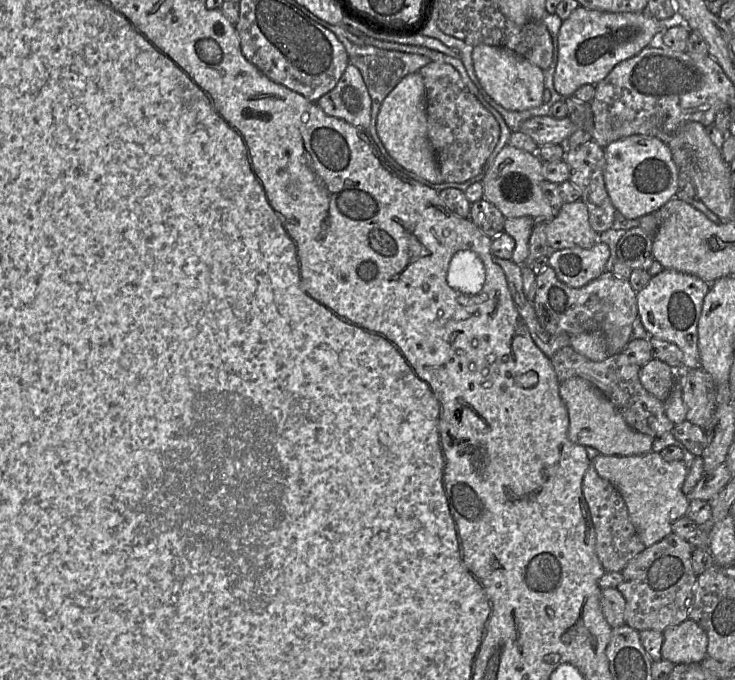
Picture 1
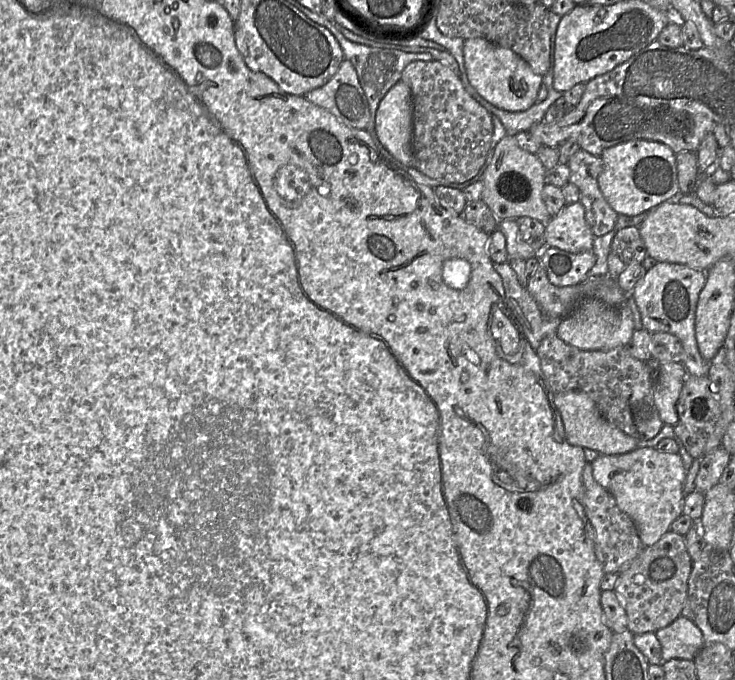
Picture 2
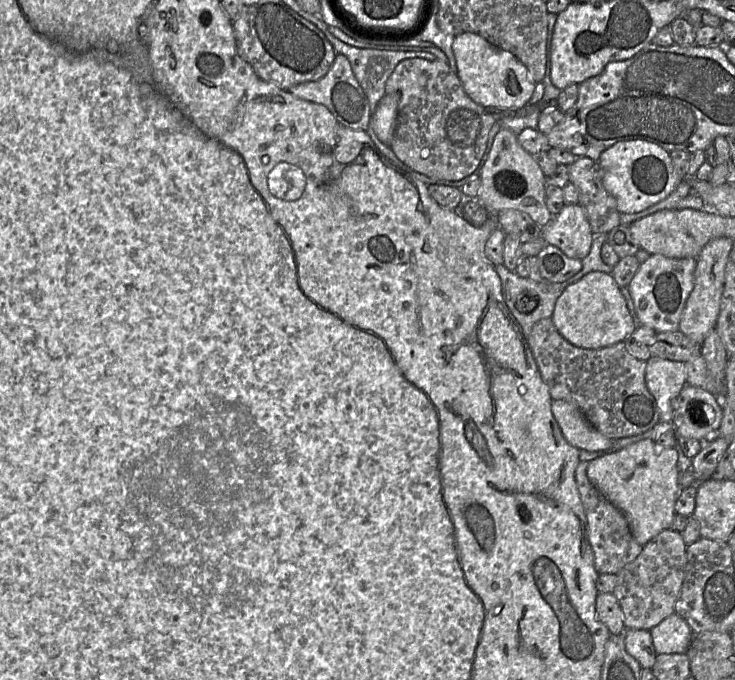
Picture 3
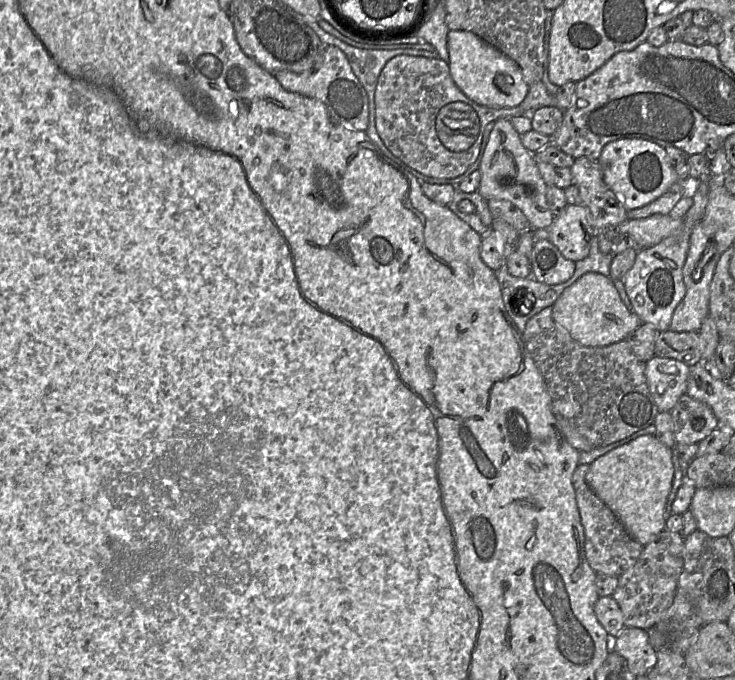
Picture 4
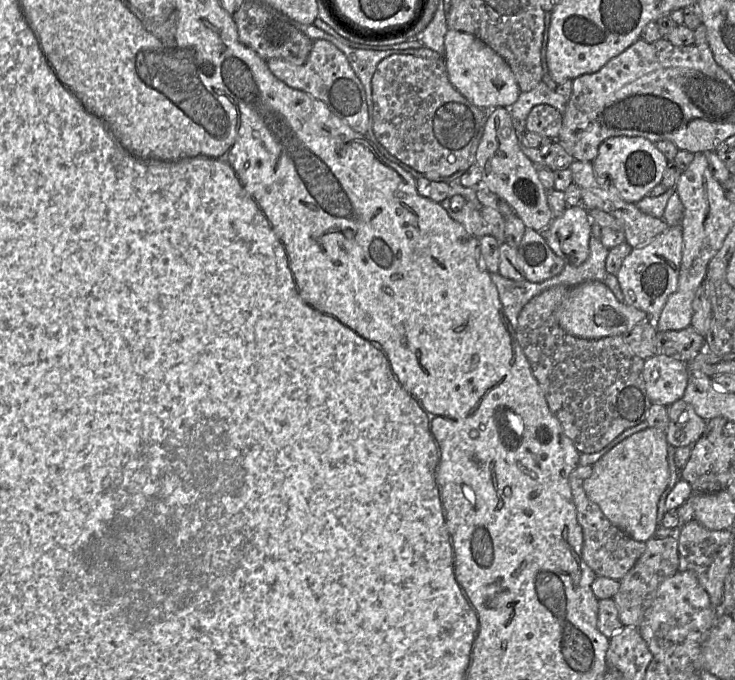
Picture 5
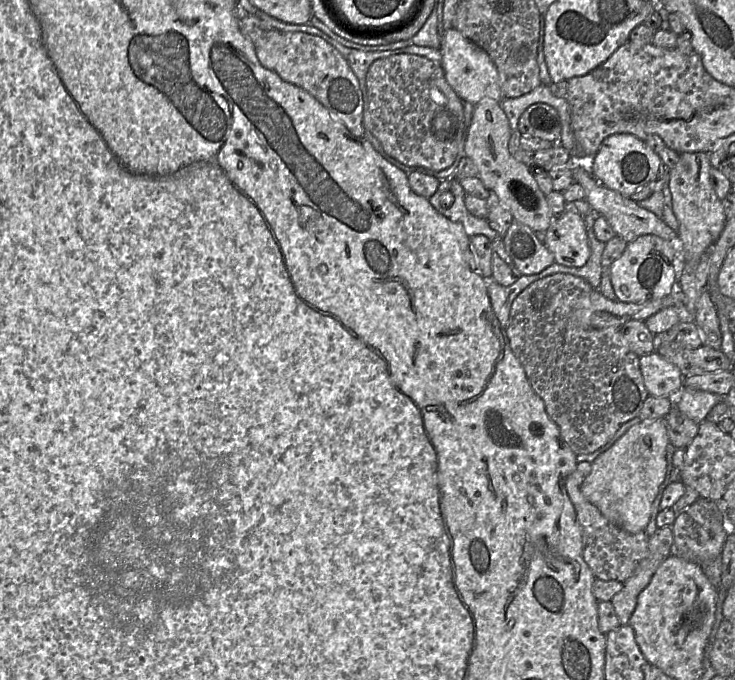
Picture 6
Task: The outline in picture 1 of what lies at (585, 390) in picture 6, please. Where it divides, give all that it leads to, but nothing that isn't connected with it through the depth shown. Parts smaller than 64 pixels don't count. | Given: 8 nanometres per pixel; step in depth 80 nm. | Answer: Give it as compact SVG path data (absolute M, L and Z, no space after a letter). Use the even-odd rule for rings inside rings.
M566 346L557 351L550 360L560 383L573 377L591 382L614 405L632 429L653 438L673 430L675 424L667 417L663 401L643 387L640 381L641 367L632 363L623 352L610 355L602 361L592 361L571 346Z

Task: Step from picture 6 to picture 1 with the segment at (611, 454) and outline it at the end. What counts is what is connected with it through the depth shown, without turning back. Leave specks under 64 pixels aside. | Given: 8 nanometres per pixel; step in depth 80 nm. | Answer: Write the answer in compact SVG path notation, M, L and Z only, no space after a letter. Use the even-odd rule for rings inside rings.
M659 452L641 455L602 455L591 460L597 473L609 481L622 495L630 520L646 547L672 533L674 523L687 515L689 499L682 486L688 469L682 461L667 461Z

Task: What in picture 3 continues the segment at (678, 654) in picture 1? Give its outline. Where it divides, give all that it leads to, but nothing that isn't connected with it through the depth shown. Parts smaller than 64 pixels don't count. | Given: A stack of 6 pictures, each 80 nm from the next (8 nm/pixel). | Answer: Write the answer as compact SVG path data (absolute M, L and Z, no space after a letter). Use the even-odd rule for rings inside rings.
M675 613L649 631L657 655L686 654L695 635L688 623Z

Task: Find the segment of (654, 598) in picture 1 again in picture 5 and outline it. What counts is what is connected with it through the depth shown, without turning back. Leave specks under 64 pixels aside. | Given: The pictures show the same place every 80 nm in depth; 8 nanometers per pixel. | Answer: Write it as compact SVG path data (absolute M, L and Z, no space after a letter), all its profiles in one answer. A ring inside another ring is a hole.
M658 526L653 536L646 542L646 549L630 571L619 580L620 589L613 597L623 626L639 627L646 610L650 607L660 584L680 569L678 553L678 529Z

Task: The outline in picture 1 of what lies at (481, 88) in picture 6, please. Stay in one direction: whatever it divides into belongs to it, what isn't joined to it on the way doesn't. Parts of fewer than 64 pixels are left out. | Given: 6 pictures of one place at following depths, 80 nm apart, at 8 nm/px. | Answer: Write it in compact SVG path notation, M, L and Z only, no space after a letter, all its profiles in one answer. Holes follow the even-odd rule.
M485 44L473 48L472 60L482 90L506 110L525 111L544 104L544 71L530 61L505 48Z

